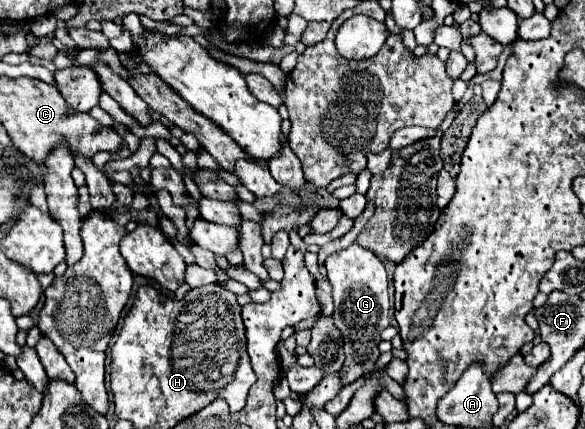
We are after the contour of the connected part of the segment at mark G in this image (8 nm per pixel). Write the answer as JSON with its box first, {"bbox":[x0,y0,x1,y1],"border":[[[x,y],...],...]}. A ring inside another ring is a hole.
{"bbox":[326,245,390,385],"border":[[[350,245],[346,251],[336,251],[326,259],[328,281],[332,283],[334,293],[334,325],[340,329],[344,339],[344,367],[342,367],[342,385],[354,383],[356,379],[370,375],[376,369],[380,357],[380,333],[390,323],[390,303],[388,303],[388,277],[384,263],[368,249],[360,245]]]}

